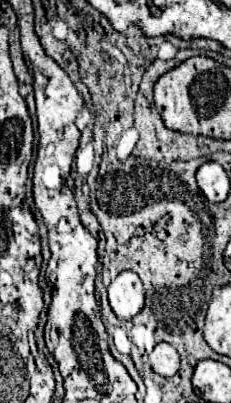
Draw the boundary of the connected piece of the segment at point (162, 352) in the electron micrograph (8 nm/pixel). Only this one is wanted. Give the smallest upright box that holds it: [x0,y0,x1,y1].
[149,342,179,378]

